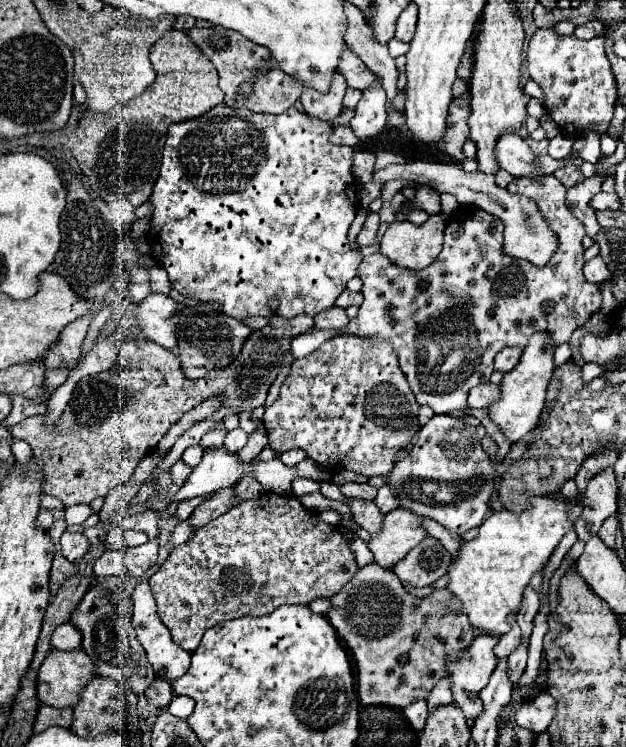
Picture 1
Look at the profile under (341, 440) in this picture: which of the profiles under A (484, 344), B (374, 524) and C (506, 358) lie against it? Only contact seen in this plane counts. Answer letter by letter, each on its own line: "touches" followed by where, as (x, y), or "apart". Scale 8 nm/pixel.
A: touches (373, 341)
B: apart
C: apart

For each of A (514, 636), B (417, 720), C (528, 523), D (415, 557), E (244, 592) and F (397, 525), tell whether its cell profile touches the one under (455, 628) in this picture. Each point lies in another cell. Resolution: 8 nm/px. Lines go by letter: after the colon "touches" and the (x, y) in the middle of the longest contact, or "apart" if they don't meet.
A: apart
B: touches (414, 701)
C: touches (461, 608)
D: touches (396, 576)
E: touches (346, 583)
F: touches (382, 566)

